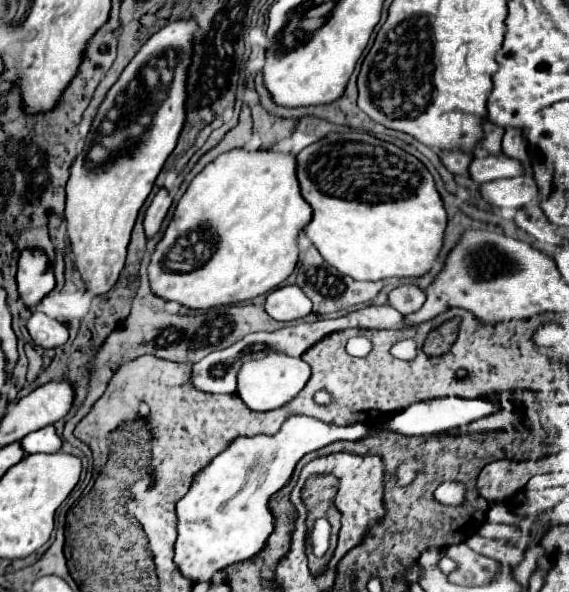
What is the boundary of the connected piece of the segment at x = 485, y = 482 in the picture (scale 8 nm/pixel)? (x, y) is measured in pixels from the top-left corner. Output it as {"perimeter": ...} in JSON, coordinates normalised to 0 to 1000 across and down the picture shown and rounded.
{"perimeter":[[[965,772],[947,779],[866,779],[849,789],[838,826],[859,850],[884,850],[923,826],[926,813],[944,799],[968,796]]]}

